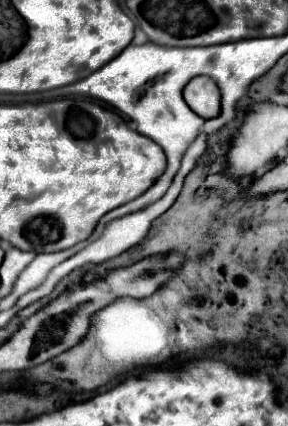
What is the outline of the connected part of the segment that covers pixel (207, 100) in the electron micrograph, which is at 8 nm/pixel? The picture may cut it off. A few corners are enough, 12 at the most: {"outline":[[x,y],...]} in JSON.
{"outline":[[194,77],[182,97],[202,119],[220,113],[220,91],[210,77]]}

